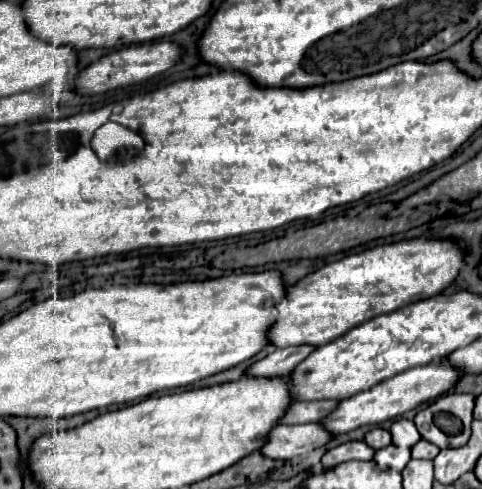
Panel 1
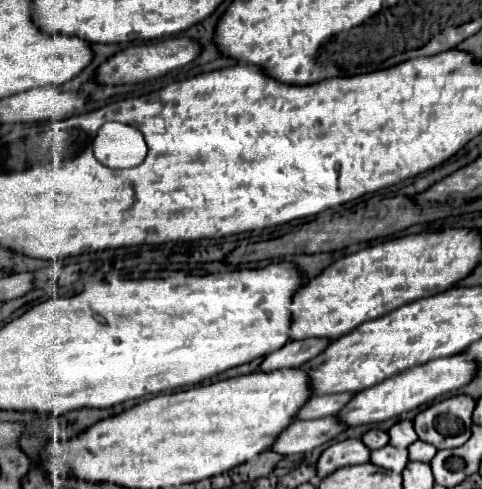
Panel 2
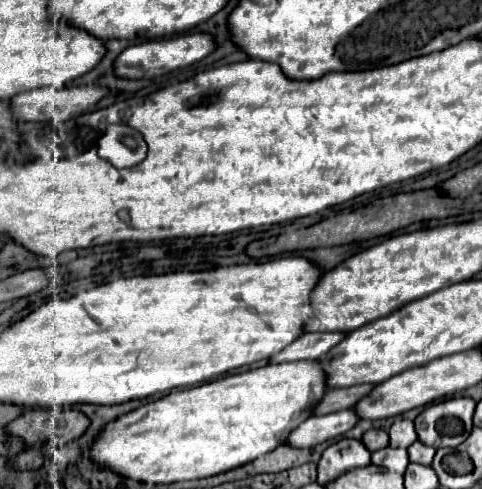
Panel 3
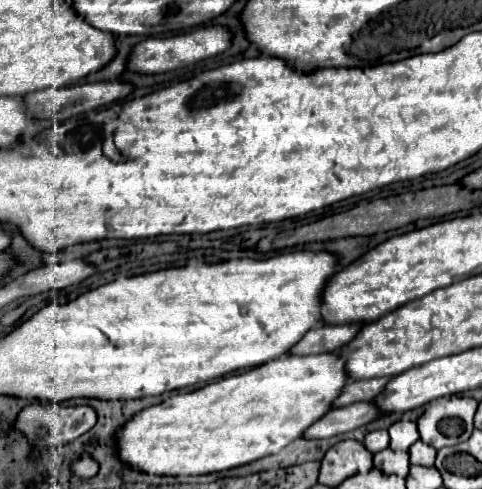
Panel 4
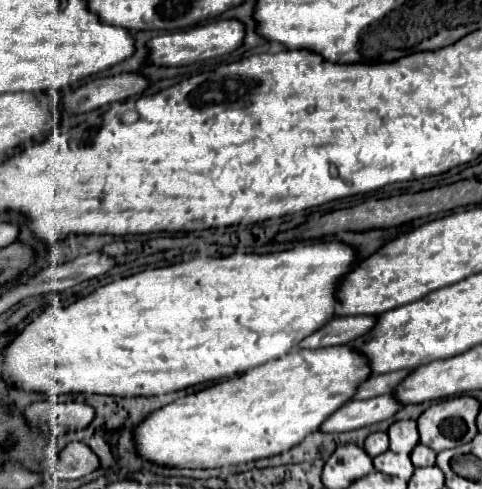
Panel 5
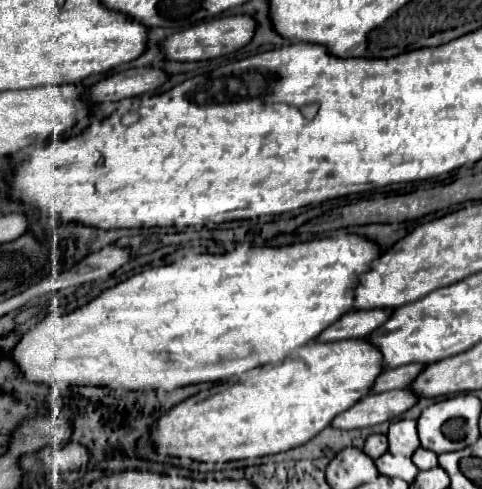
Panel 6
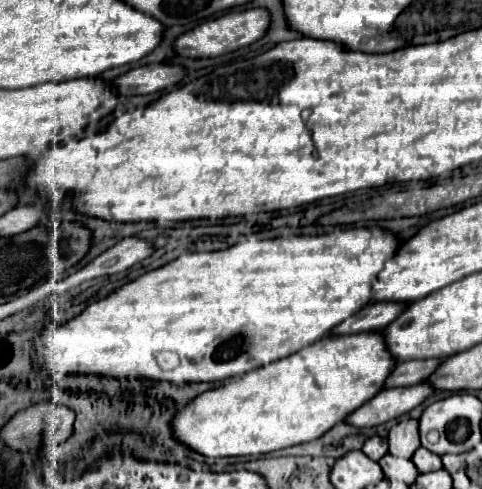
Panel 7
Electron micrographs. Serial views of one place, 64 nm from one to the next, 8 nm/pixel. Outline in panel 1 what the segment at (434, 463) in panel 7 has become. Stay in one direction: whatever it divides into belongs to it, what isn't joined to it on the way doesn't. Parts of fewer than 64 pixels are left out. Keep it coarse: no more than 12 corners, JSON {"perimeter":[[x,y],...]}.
{"perimeter":[[426,440],[412,446],[412,458],[432,460],[440,448]]}

